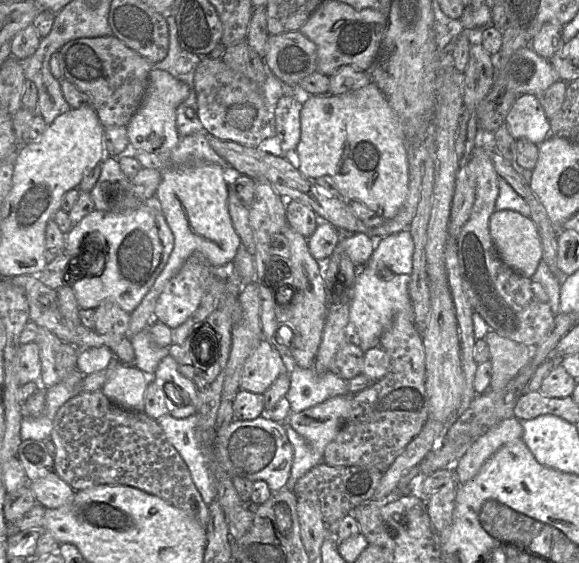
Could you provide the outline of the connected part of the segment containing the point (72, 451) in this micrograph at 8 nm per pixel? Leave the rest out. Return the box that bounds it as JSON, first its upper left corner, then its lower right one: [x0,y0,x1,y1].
[50,390,208,529]

